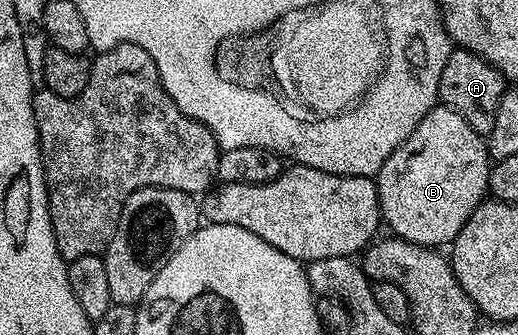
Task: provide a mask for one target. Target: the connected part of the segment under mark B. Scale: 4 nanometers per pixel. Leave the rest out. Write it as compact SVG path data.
M440 104L434 106L431 112L427 112L427 116L423 116L423 120L419 120L419 128L415 128L415 132L411 132L411 136L407 136L407 140L403 140L403 144L399 144L399 148L395 148L395 152L391 152L391 156L387 156L387 160L383 160L383 168L379 168L379 172L375 175L377 195L379 196L384 225L386 227L389 225L393 229L390 231L396 237L408 242L414 242L420 246L432 246L434 248L448 247L455 240L455 236L459 236L463 224L467 224L471 212L475 212L477 205L486 197L489 188L490 165L491 159L486 139L482 135L477 134L475 128L471 128L471 124L467 124L467 120L463 120L463 116L459 116L459 112L455 112L451 108Z

